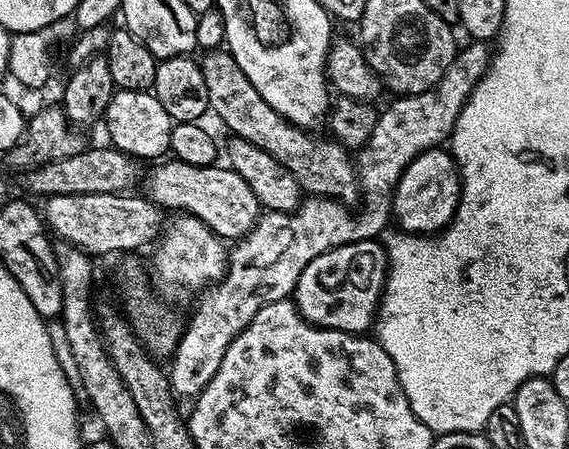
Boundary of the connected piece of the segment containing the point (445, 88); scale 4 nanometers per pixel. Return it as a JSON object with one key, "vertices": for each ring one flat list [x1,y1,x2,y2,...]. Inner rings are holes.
{"vertices":[[483,40,470,41,469,45,464,49,462,47,456,53,453,64,449,64,449,72,445,72,445,76,441,76,441,80,437,80,437,84,433,84,429,92,405,94,391,100,395,102,389,103,387,107,382,107,377,120,377,128,373,128,373,136,369,136,369,140,357,154,361,207,363,206,360,214,350,214,347,211,350,209,336,199,307,196,300,201,299,207,291,212,268,210,260,213,255,227,230,247,227,256,227,271,224,272,220,281,214,283,194,303,195,311,192,312,191,319,182,327,179,343,175,346,175,352,169,359,171,388,180,399,183,397,194,400,199,397,201,391,209,384,209,380,217,376,217,368,221,368,221,360,229,344,233,344,236,336,251,323,253,316,257,316,257,312,261,312,261,308,265,308,267,302,281,302,290,299,294,295,295,285,301,272,313,260,317,260,317,256,333,248,341,248,345,244,378,239,378,234,382,235,388,229,386,228,387,218,389,222,392,217,392,202,398,181,401,180,402,174,415,157,426,150,442,147,450,139,461,108,466,104,468,96,471,95,473,88,481,80,481,76,491,62,492,51,488,46,490,45]]}

